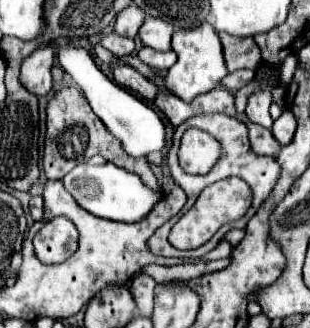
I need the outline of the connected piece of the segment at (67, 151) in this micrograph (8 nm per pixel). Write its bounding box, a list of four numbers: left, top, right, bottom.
[42,88,160,190]

